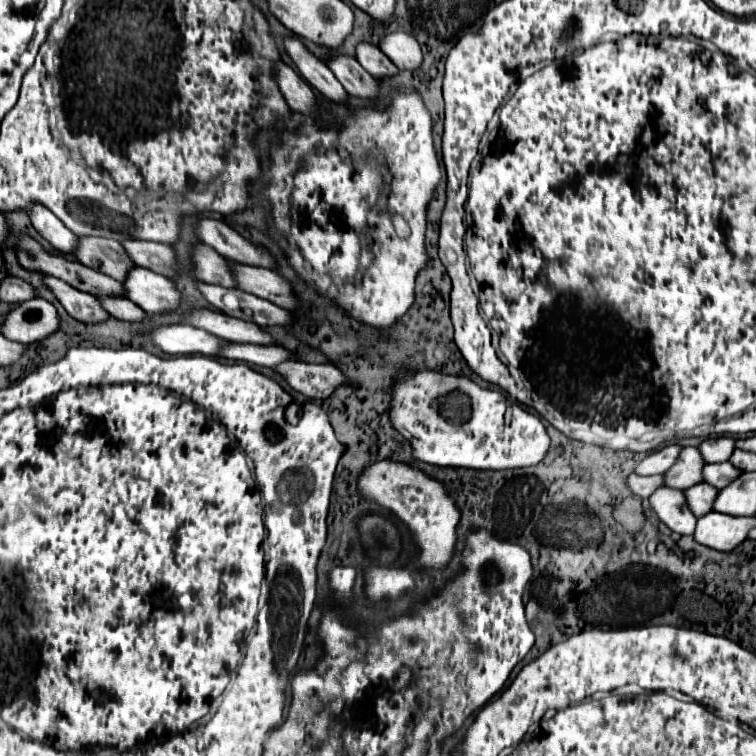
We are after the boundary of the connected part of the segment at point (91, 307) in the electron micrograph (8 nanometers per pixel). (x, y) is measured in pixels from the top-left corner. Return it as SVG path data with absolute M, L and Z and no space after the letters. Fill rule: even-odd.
M44 276L42 278L44 286L60 300L60 304L66 308L66 312L80 320L80 322L102 322L106 318L110 318L108 312L104 312L98 304L98 300L92 296L92 294L86 294L86 292L80 292L76 288L72 288L70 284L54 278L54 276Z

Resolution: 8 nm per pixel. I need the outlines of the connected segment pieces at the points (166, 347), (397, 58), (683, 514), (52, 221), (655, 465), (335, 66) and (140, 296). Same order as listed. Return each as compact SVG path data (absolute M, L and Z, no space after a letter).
M172 324L172 326L158 326L150 334L152 344L156 344L166 354L204 354L204 356L218 356L218 348L222 340L212 336L200 328Z
M390 32L384 34L378 42L378 48L400 68L400 70L414 70L422 62L420 44L414 36L406 32Z
M658 488L658 492L654 492L648 502L652 506L652 510L656 512L656 516L676 534L692 534L694 526L696 526L696 516L688 510L686 502L682 500L684 494L680 490L674 488Z
M30 204L28 216L30 216L32 226L36 228L36 232L44 240L48 240L60 252L72 254L78 236L74 236L46 206L42 206L42 204Z
M670 444L670 446L664 446L660 450L654 450L652 454L648 454L644 460L640 460L634 466L634 472L640 474L640 476L664 474L676 462L680 450L682 450L682 446L676 446L676 444Z
M336 54L326 60L328 68L334 72L338 82L346 88L346 92L360 98L374 98L378 94L376 80L358 64L354 56Z
M130 268L126 280L122 282L124 296L144 308L144 312L166 312L178 306L180 292L174 282L162 274L156 274L148 268Z

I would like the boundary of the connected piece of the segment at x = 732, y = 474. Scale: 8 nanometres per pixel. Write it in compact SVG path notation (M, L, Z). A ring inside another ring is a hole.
M722 462L722 464L706 464L702 478L714 486L714 488L724 488L726 484L730 484L736 476L740 474L738 468L734 468L730 462Z

